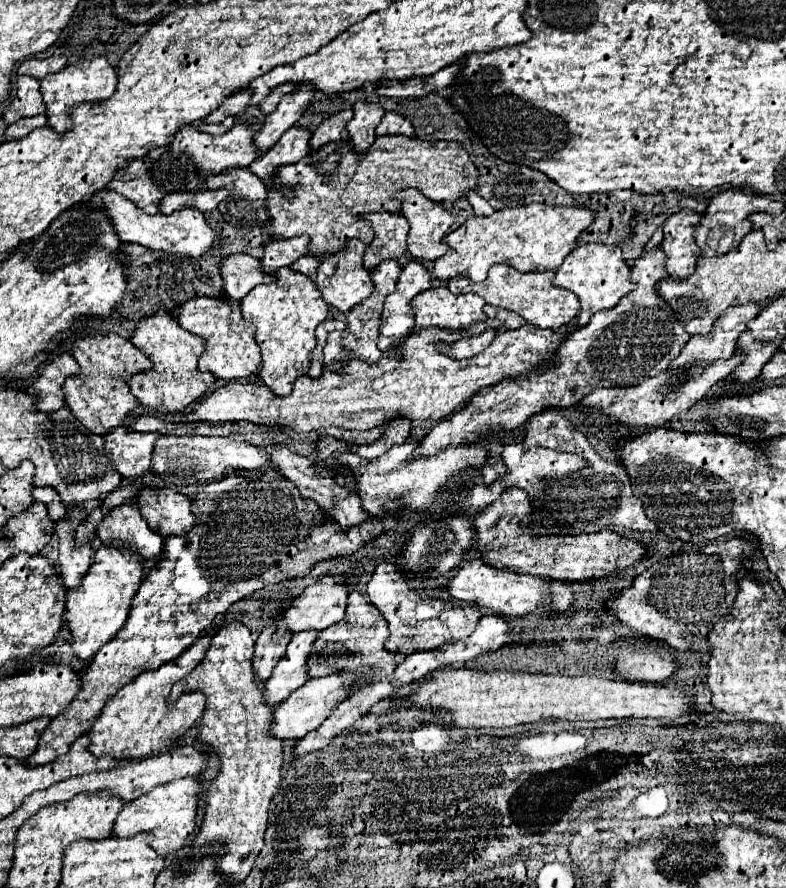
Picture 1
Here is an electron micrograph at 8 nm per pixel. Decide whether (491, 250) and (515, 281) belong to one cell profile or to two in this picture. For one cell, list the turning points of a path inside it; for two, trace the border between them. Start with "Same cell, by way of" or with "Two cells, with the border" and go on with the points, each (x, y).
Two cells, with the border (481, 282), (484, 282), (488, 277), (490, 268), (496, 264), (507, 264), (512, 266), (512, 268), (516, 268), (518, 272), (541, 271)

